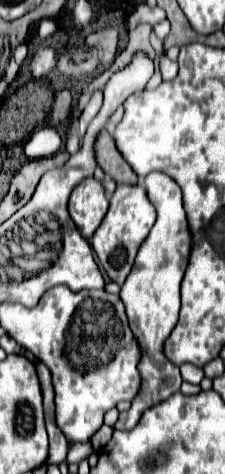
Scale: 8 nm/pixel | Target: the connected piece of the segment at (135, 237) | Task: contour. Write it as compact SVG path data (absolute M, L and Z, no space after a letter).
M118 186L116 188L114 196L110 198L110 210L104 216L100 228L90 238L90 244L98 256L104 272L118 286L122 286L126 276L130 274L134 256L136 256L140 244L144 242L144 238L148 236L150 228L154 226L154 220L156 220L156 212L150 206L146 190L142 186Z

